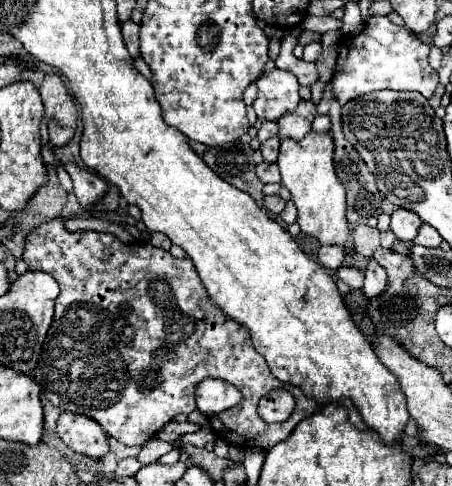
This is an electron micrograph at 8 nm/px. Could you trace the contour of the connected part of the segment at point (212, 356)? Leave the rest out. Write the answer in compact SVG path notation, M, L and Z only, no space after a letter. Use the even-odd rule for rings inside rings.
M54 218L28 234L22 260L30 272L46 272L60 284L54 320L34 370L36 384L54 406L96 420L108 436L122 444L142 446L176 414L190 414L194 408L186 406L194 406L196 386L206 378L226 380L244 394L244 406L212 416L212 430L232 444L270 450L286 440L298 422L318 410L316 402L306 400L302 390L274 378L264 358L256 354L252 342L248 342L248 332L230 318L224 318L224 314L208 302L208 294L204 294L204 286L190 258L172 258L168 250L152 248L150 242L124 244L114 234L68 232L62 220ZM276 388L292 392L296 408L288 420L268 424L258 416L256 406L264 394Z

